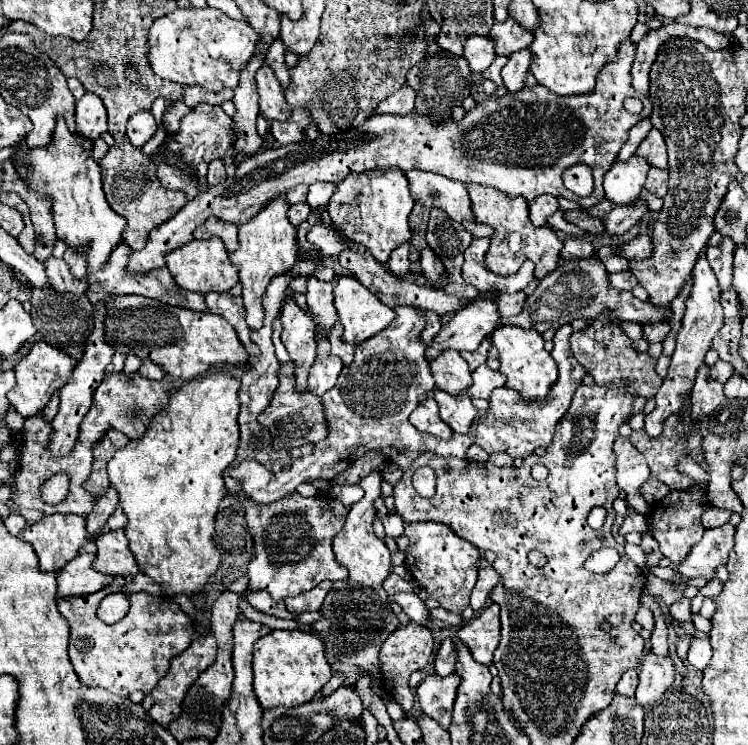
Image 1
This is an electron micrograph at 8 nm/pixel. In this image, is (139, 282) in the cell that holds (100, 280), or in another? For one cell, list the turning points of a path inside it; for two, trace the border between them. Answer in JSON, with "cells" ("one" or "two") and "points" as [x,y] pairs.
{"cells":"one","points":[[140,279]]}

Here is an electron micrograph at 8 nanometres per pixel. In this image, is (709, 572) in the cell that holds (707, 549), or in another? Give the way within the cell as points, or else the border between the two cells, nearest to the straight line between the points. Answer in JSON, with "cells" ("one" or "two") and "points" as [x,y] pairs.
{"cells":"one","points":[[700,560]]}

